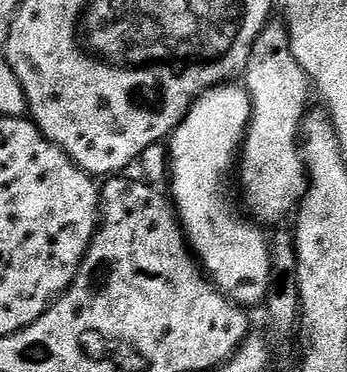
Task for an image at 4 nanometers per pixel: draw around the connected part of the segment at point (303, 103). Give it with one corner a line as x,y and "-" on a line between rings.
282,24
266,25
252,44
250,59
244,71
244,89
250,95
250,126
246,130
246,140
240,151
240,170
242,166
242,198
259,223
278,222
297,211
305,199
308,189
306,163
300,153
300,131
303,121
311,109
312,83
309,76
296,64
290,51
290,37

